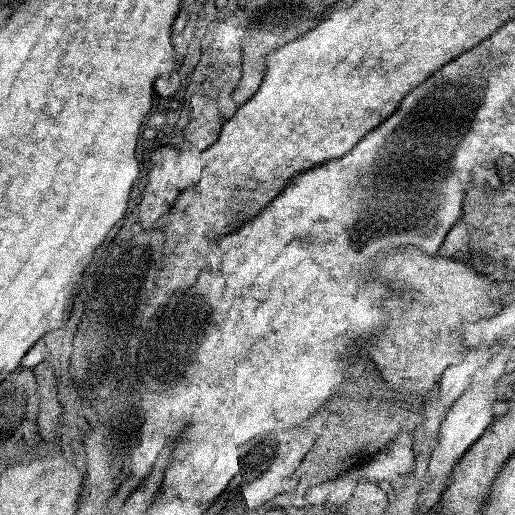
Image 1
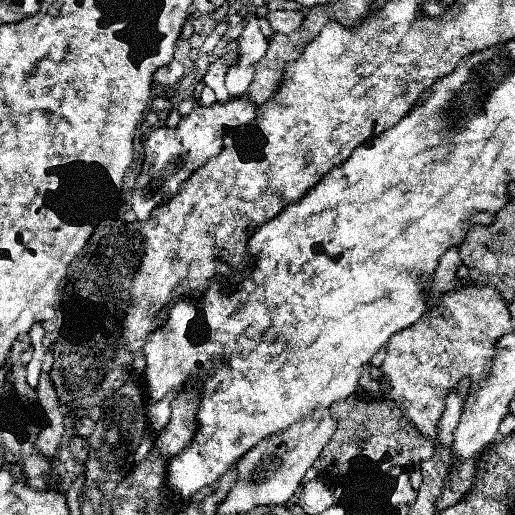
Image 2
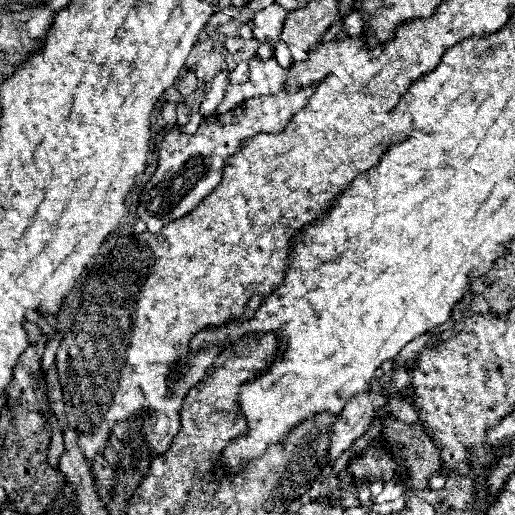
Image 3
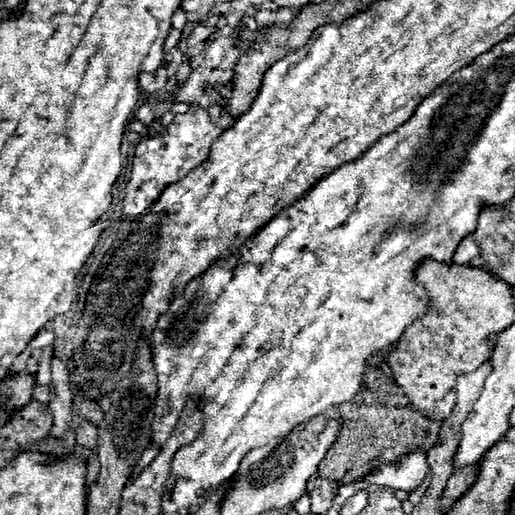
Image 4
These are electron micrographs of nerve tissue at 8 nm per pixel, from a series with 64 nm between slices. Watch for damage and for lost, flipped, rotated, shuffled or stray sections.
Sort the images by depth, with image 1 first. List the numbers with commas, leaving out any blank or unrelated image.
1, 4, 2, 3

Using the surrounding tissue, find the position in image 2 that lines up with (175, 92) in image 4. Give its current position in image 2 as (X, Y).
(188, 86)

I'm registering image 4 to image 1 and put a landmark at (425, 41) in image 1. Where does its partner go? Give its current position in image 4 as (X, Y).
(414, 59)

